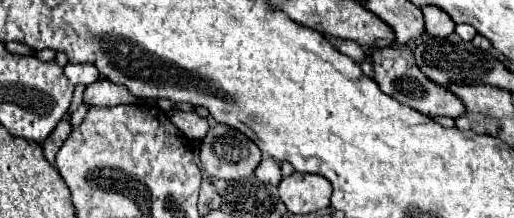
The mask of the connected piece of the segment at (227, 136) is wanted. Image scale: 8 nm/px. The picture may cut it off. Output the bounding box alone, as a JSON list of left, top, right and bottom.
[200,123,260,179]

